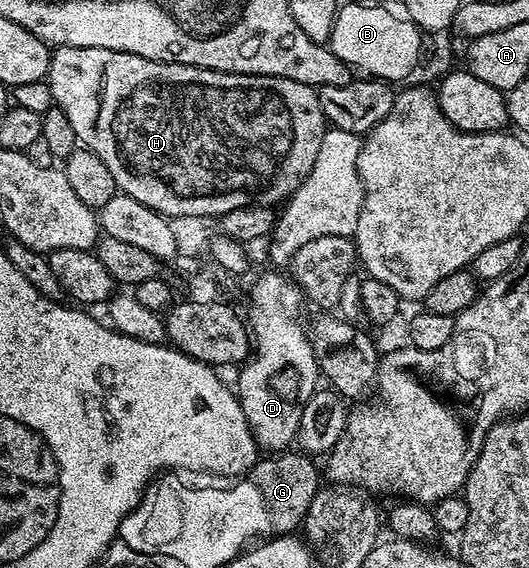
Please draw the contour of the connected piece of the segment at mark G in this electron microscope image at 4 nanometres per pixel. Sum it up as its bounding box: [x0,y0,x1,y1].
[238,451,318,535]

